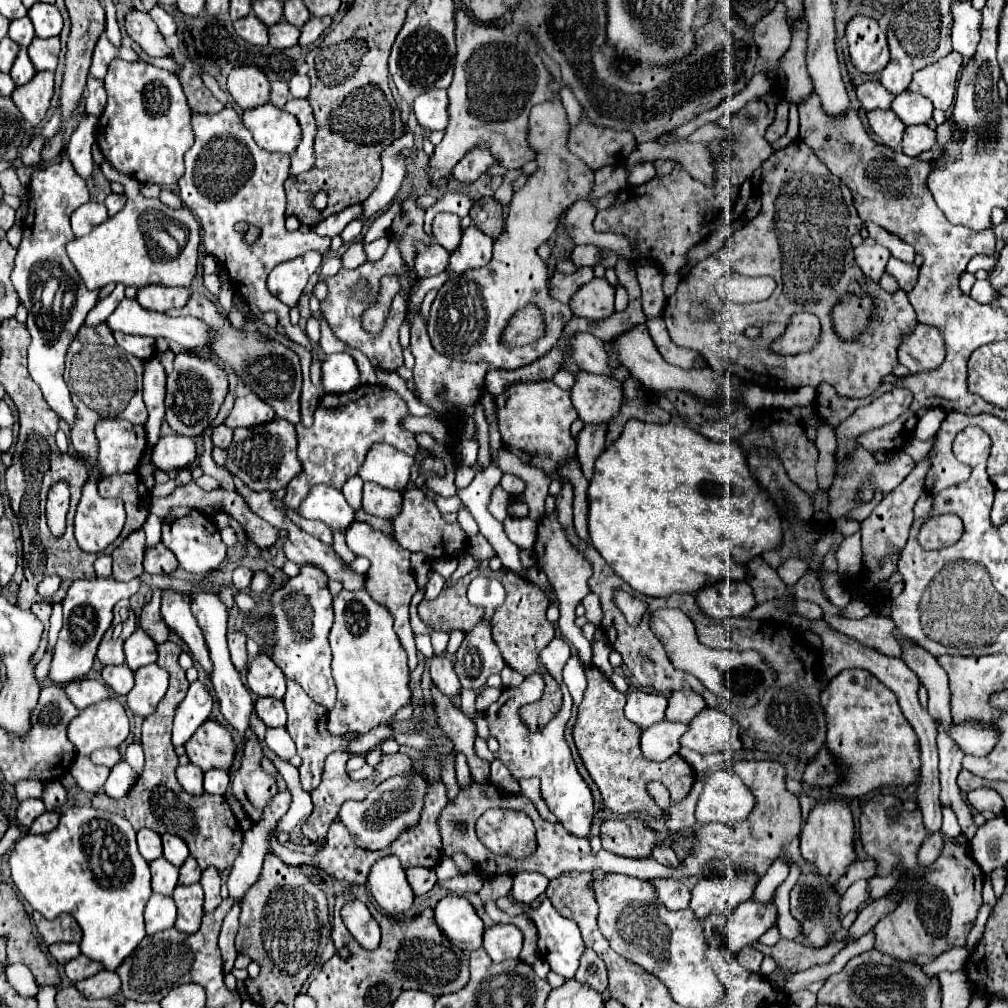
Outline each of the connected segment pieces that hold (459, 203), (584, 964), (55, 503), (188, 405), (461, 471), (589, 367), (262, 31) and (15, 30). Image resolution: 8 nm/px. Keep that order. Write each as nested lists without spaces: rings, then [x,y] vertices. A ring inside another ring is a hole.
[[[447,190],[443,194],[443,198],[431,206],[425,214],[425,232],[431,236],[432,243],[435,243],[435,238],[432,234],[431,225],[433,218],[439,214],[439,212],[451,212],[451,214],[457,214],[457,216],[467,216],[469,210],[473,206],[473,198],[469,194],[463,194],[463,192],[453,192],[453,190]]]
[[[587,948],[581,956],[581,964],[573,976],[577,982],[589,984],[595,992],[603,994],[609,986],[609,978],[607,978],[607,966],[605,962],[595,954],[595,950]]]
[[[59,480],[47,494],[47,524],[55,536],[65,532],[65,514],[69,510],[69,484]]]
[[[181,352],[175,358],[173,372],[167,376],[165,420],[177,434],[195,438],[195,436],[203,434],[203,430],[215,420],[227,392],[229,392],[227,372],[219,364],[215,364],[213,360],[207,360],[207,358],[199,358],[195,354]]]
[[[457,468],[455,484],[457,484],[457,488],[465,488],[465,486],[471,484],[473,478],[475,478],[475,470],[473,468]]]
[[[577,334],[571,338],[573,348],[573,362],[591,374],[605,374],[611,376],[613,366],[609,366],[609,352],[605,350],[605,344],[591,336],[591,334]]]
[[[249,14],[245,18],[235,20],[233,28],[249,44],[267,46],[267,26],[263,22],[259,22],[259,18],[255,18],[255,14]]]
[[[29,16],[11,22],[9,38],[15,40],[19,46],[29,46],[31,44],[31,40],[35,38],[35,30],[33,30],[33,24],[31,24]]]

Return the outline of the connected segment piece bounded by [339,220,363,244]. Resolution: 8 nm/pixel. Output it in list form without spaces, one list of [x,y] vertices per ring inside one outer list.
[[[353,220],[353,222],[349,222],[349,224],[345,226],[345,230],[339,234],[339,236],[343,238],[343,244],[347,244],[347,242],[355,240],[355,238],[357,238],[357,234],[361,234],[361,228],[363,228],[363,224],[361,224],[359,220]]]

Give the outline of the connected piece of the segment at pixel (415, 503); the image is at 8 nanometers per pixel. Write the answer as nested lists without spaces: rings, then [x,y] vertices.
[[[407,488],[403,492],[403,510],[399,518],[393,520],[393,524],[395,524],[397,542],[409,552],[423,552],[429,560],[457,556],[463,548],[467,548],[467,534],[461,530],[461,526],[447,524],[441,518],[435,502],[429,500],[419,488]]]

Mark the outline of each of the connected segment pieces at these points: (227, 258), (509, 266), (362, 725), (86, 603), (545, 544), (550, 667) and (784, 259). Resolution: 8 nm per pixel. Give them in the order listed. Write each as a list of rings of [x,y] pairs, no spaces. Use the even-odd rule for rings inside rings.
[[[237,112],[193,114],[193,132],[195,144],[185,154],[185,174],[179,180],[179,196],[201,222],[205,252],[225,266],[231,286],[249,306],[253,306],[253,310],[277,312],[287,336],[311,350],[307,334],[289,322],[289,308],[275,296],[265,296],[267,276],[277,264],[297,258],[309,250],[321,250],[327,254],[331,246],[331,238],[321,238],[315,232],[289,234],[285,230],[281,210],[287,206],[283,182],[289,176],[289,156],[259,148]],[[237,222],[261,228],[261,238],[255,246],[247,246],[247,242],[243,242],[243,236],[233,228]]]
[[[559,80],[553,82],[555,100],[543,102],[531,108],[529,116],[529,144],[537,150],[539,170],[529,176],[527,184],[513,194],[509,206],[507,226],[503,234],[495,240],[493,260],[487,268],[463,272],[459,278],[451,276],[441,288],[431,306],[429,314],[429,336],[435,350],[447,354],[455,360],[467,362],[489,362],[495,368],[513,370],[535,362],[545,356],[559,340],[565,324],[573,316],[571,308],[553,302],[549,296],[549,272],[547,264],[539,258],[537,248],[549,240],[549,236],[559,226],[559,218],[579,200],[587,198],[593,188],[593,170],[583,166],[567,150],[567,114],[559,100]],[[529,302],[537,302],[545,312],[547,334],[531,344],[531,348],[503,348],[501,332],[509,316]]]
[[[341,590],[335,600],[335,624],[331,628],[333,678],[337,684],[337,702],[329,710],[329,732],[369,732],[379,724],[389,724],[397,710],[411,704],[411,678],[407,656],[393,632],[391,614],[379,606],[365,590]]]
[[[95,576],[93,580],[79,578],[69,586],[69,592],[63,600],[63,630],[59,634],[53,662],[51,662],[51,672],[49,678],[55,684],[67,684],[71,680],[85,678],[85,674],[91,670],[97,646],[111,626],[113,620],[113,606],[121,598],[131,598],[139,590],[139,578],[131,582],[117,582],[113,576],[99,578]]]
[[[557,512],[545,516],[545,520],[539,522],[539,530],[537,530],[537,542],[535,542],[535,548],[533,548],[535,556],[541,558],[541,570],[545,572],[547,580],[551,582],[551,586],[555,588],[557,592],[557,598],[559,598],[559,628],[561,628],[561,634],[577,648],[579,652],[579,658],[583,662],[592,662],[593,653],[591,648],[591,642],[589,642],[582,634],[581,628],[575,624],[576,613],[575,609],[577,604],[581,604],[581,600],[590,593],[588,586],[588,580],[593,574],[592,566],[583,552],[579,552],[567,538],[567,532],[563,530],[563,526],[559,524],[557,520]]]
[[[553,638],[543,648],[543,652],[539,654],[539,660],[541,660],[543,668],[557,680],[557,684],[561,686],[561,692],[563,692],[561,708],[543,726],[543,730],[531,732],[527,728],[527,724],[519,718],[519,708],[543,698],[545,682],[543,682],[541,672],[533,672],[517,688],[505,688],[501,692],[499,700],[495,704],[491,704],[485,714],[487,714],[487,720],[489,720],[491,734],[499,740],[497,758],[511,770],[513,778],[515,780],[533,778],[533,776],[539,778],[541,780],[541,794],[543,794],[543,800],[547,802],[549,810],[561,820],[565,830],[571,830],[571,834],[585,838],[589,834],[591,818],[593,818],[593,796],[591,796],[589,786],[585,784],[585,780],[577,772],[573,756],[571,756],[571,750],[569,750],[569,746],[565,742],[565,736],[563,736],[563,730],[565,730],[565,724],[567,724],[567,720],[571,716],[571,706],[573,706],[573,698],[571,698],[571,694],[569,694],[569,690],[567,690],[567,686],[565,686],[565,682],[561,678],[561,670],[567,664],[569,656],[571,656],[571,648],[561,638]]]
[[[791,142],[787,148],[771,154],[761,168],[761,212],[747,222],[745,234],[735,232],[727,238],[727,244],[701,260],[689,276],[679,282],[677,292],[667,298],[663,314],[669,336],[677,346],[697,350],[721,376],[725,374],[727,360],[729,364],[739,364],[741,370],[747,370],[747,374],[743,374],[743,380],[747,382],[749,372],[753,372],[751,376],[759,376],[757,382],[771,388],[819,386],[819,382],[829,382],[841,398],[865,398],[873,394],[879,388],[881,378],[891,374],[893,366],[899,364],[897,346],[901,336],[917,326],[915,310],[903,290],[889,294],[879,284],[863,280],[863,272],[855,264],[853,248],[849,244],[849,238],[863,228],[863,220],[853,206],[847,186],[843,186],[843,182],[807,150],[805,142]],[[734,273],[771,276],[777,282],[777,288],[767,300],[753,302],[753,306],[729,304],[725,282]],[[845,294],[871,296],[875,300],[875,314],[871,314],[865,332],[855,340],[839,338],[831,326],[831,308],[839,304]],[[695,300],[711,302],[715,318],[693,322],[689,318],[689,308]],[[793,312],[811,312],[821,320],[817,344],[795,356],[767,352],[765,346],[785,332]],[[747,326],[761,328],[757,348],[745,346],[743,330]]]

